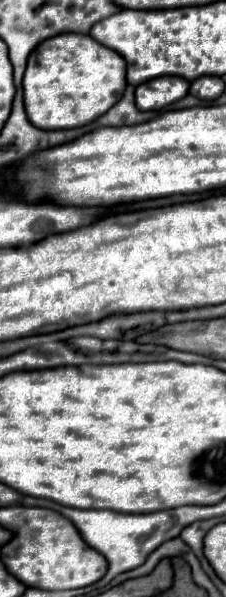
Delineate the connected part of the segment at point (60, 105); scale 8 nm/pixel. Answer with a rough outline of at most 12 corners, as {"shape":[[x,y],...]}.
{"shape":[[89,34],[39,44],[23,78],[43,130],[119,102],[125,60]]}

